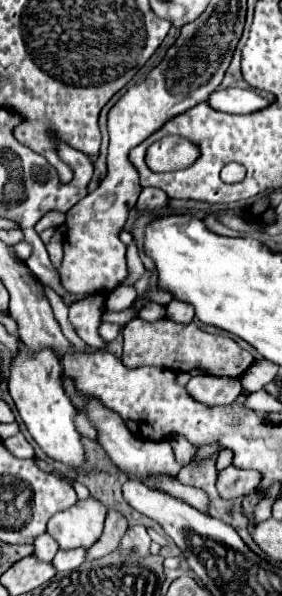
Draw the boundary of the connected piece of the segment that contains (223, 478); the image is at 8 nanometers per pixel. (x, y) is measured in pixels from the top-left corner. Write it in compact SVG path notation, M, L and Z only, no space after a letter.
M233 465L225 467L217 475L217 491L225 499L249 495L249 493L253 493L257 489L259 483L261 483L261 473L259 471L237 469Z

